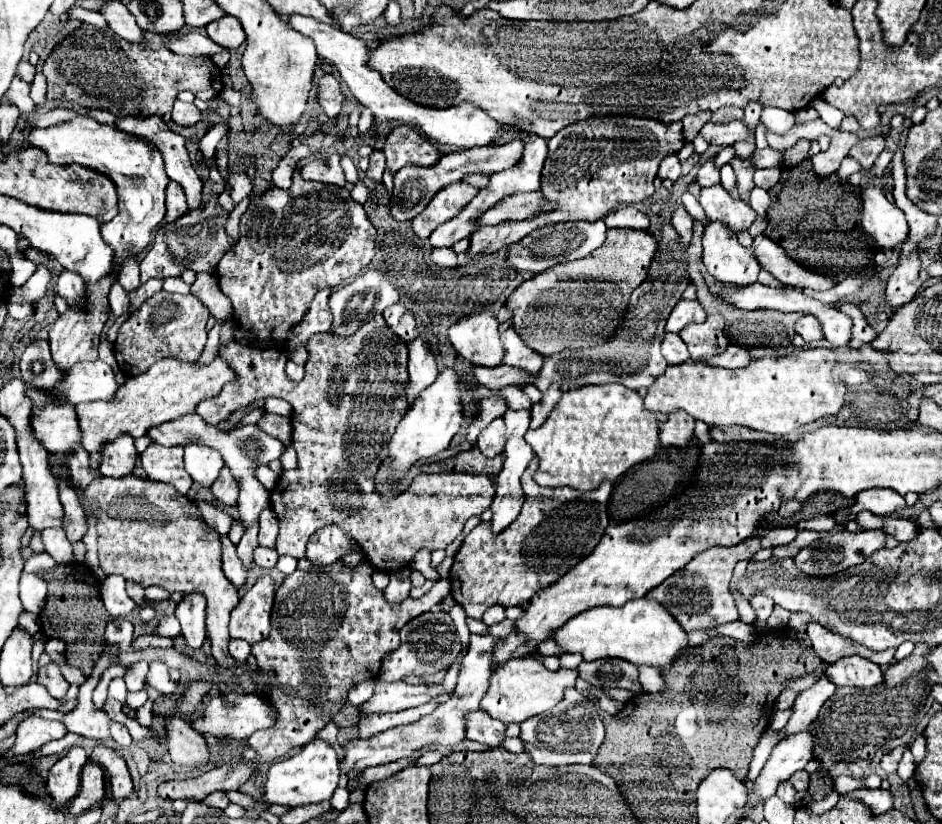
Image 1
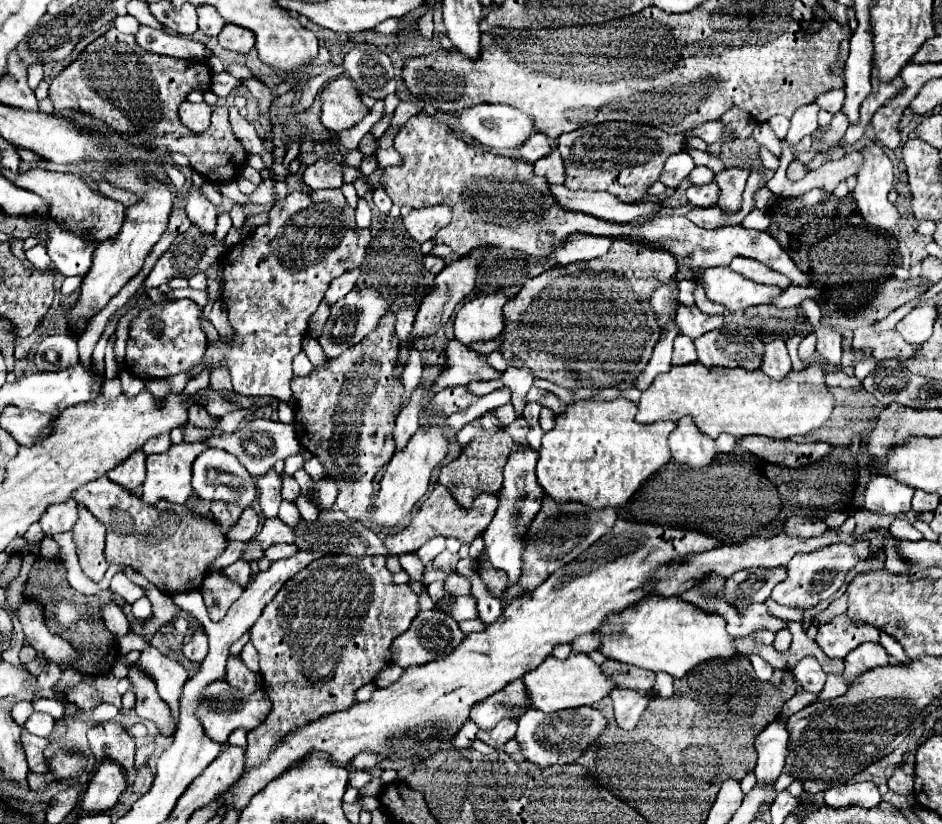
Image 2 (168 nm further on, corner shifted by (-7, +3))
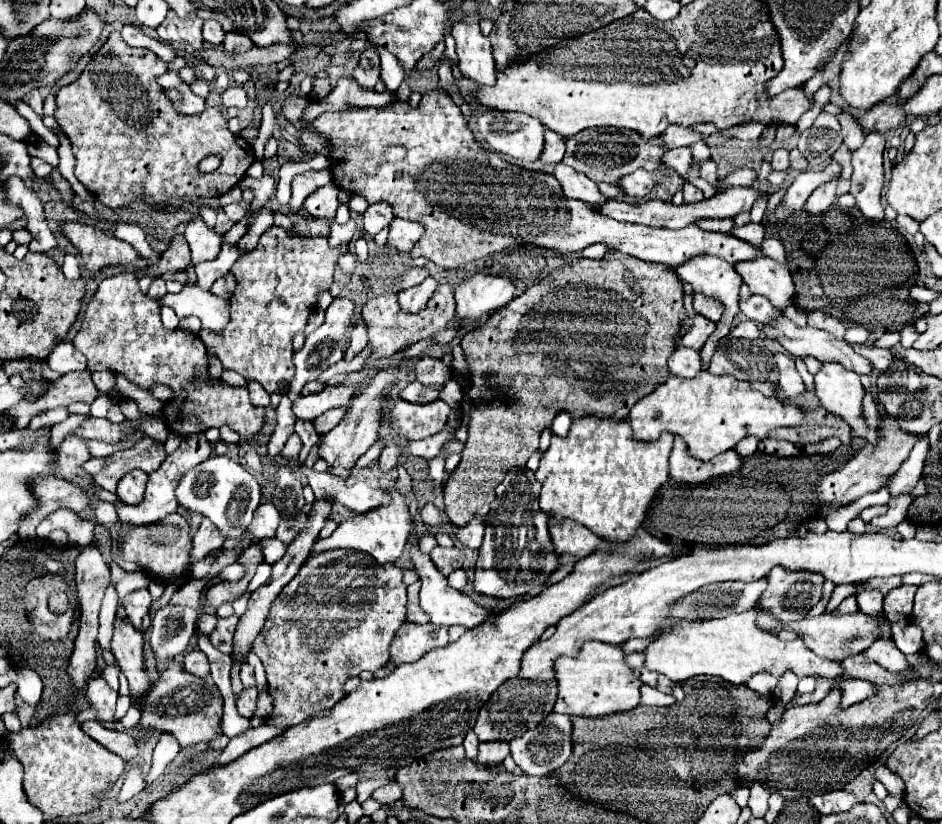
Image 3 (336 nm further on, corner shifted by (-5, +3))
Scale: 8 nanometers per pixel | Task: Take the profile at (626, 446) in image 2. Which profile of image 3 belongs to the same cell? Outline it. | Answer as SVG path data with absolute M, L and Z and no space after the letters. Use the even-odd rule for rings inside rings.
M598 415L572 419L566 437L552 435L552 443L544 451L536 471L536 479L542 483L540 509L544 513L554 513L560 519L574 519L606 541L628 541L646 519L646 511L658 487L668 481L668 455L672 451L672 441L674 435L670 433L662 433L656 441L638 441L632 435L632 425L628 419L610 419Z

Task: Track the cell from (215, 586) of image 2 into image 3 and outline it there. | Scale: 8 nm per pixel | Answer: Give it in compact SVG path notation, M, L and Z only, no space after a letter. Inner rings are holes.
M238 615L232 617L218 617L218 625L210 635L210 643L222 651L222 653L232 653L232 641L234 641L234 627L238 623Z

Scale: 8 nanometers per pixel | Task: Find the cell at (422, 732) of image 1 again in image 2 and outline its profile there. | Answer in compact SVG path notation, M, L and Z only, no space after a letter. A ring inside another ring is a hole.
M466 721L466 723L464 723L464 727L458 731L458 735L452 739L452 747L456 747L456 749L472 747L472 743L474 743L474 739L476 739L476 733L478 733L476 723Z

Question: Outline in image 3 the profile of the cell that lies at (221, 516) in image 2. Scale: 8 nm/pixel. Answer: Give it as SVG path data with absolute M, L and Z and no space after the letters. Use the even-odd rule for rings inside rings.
M208 517L202 519L200 529L196 531L194 539L192 539L194 547L192 547L192 561L202 559L204 555L208 555L214 549L220 549L224 543L222 531L218 531L218 527L214 527L214 523L210 523Z

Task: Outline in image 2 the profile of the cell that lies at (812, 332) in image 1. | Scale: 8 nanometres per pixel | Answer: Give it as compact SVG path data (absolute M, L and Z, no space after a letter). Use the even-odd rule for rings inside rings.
M818 327L814 333L818 337L816 353L820 355L820 359L832 371L838 371L838 367L840 367L840 353L842 353L842 347L840 347L842 339L840 339L840 335L836 331L832 331L830 327Z

